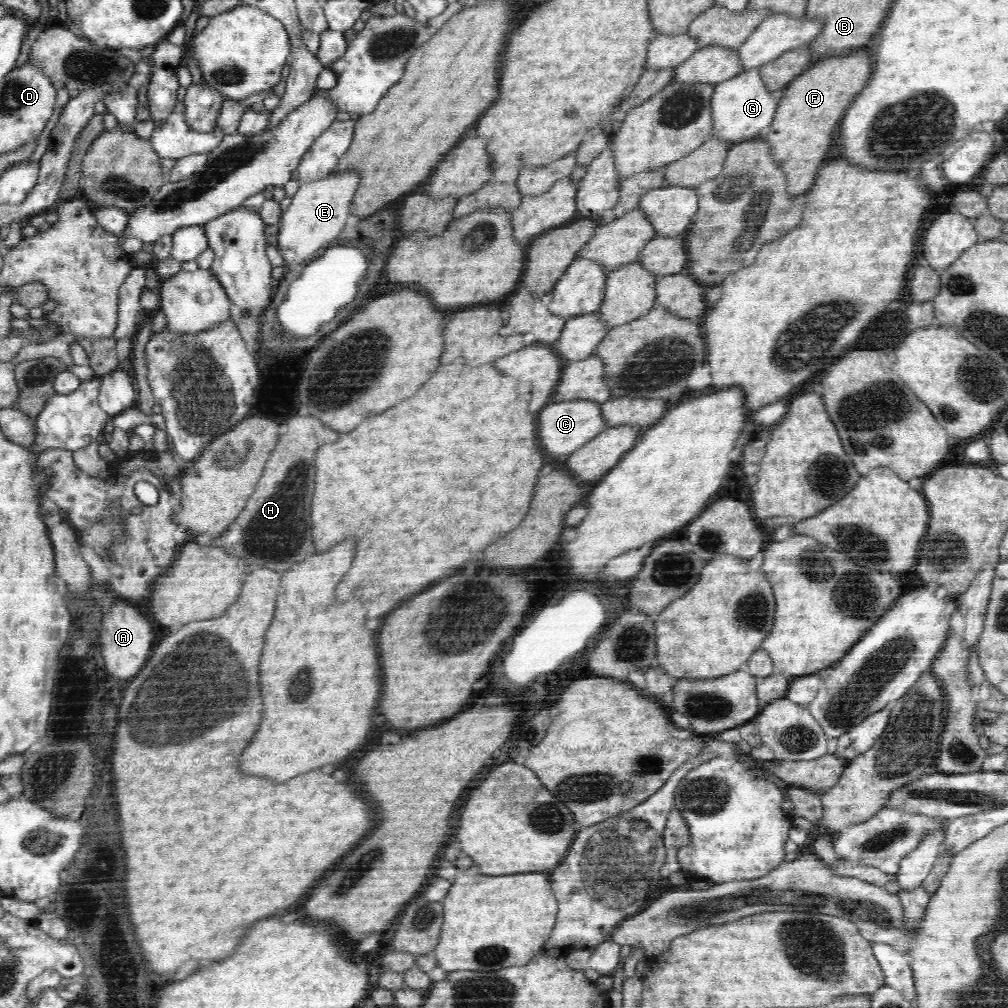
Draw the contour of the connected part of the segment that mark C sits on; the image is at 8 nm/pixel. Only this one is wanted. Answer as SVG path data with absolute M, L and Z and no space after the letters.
M592 400L556 401L554 404L549 402L540 412L540 436L544 436L544 448L548 448L548 454L564 458L564 455L578 450L592 437L604 432L608 427L601 406Z

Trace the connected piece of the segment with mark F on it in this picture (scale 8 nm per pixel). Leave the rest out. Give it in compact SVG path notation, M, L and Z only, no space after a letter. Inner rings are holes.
M858 47L854 54L838 58L822 58L802 76L789 82L776 108L772 124L764 131L771 144L772 155L779 161L787 176L787 191L790 197L804 195L814 184L816 172L822 167L828 150L832 148L835 135L850 104L856 100L874 70L874 60L864 48Z

